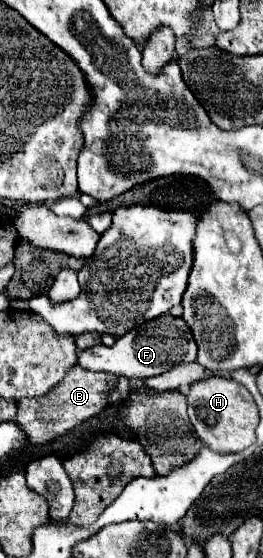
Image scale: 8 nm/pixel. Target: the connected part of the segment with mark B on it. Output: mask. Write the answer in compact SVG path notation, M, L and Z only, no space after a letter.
M82 366L70 368L70 372L64 376L64 380L54 386L46 396L40 398L22 398L18 400L18 414L16 414L16 424L26 432L28 440L32 444L46 444L74 426L78 426L82 420L88 420L90 416L96 416L108 406L110 392L116 388L118 376L108 374L108 372L92 372Z

